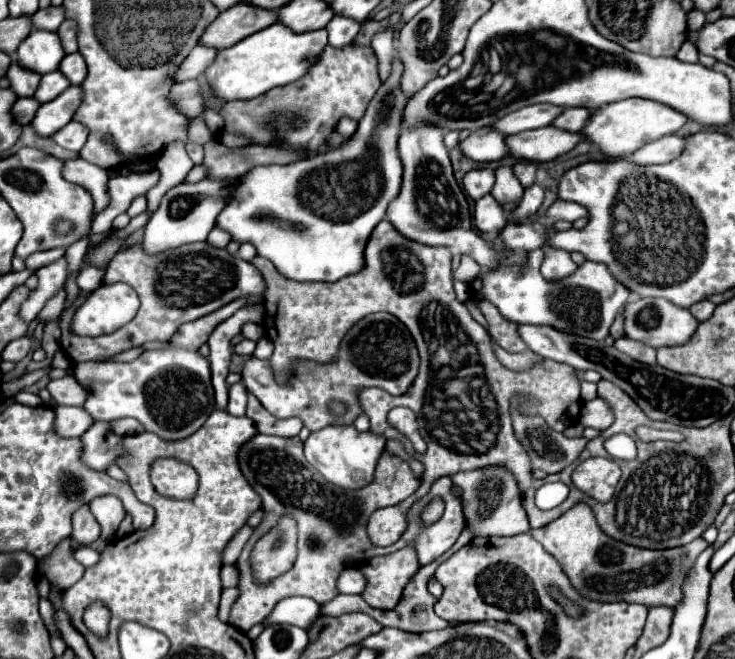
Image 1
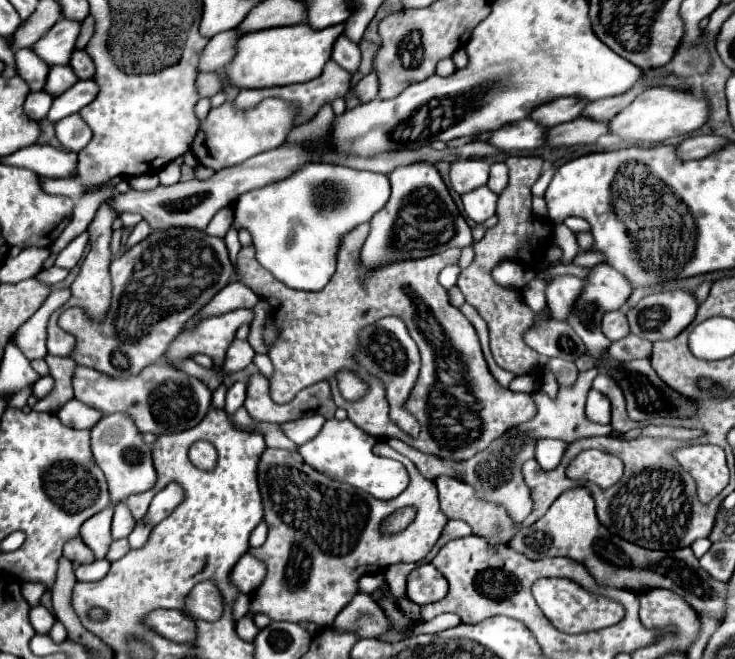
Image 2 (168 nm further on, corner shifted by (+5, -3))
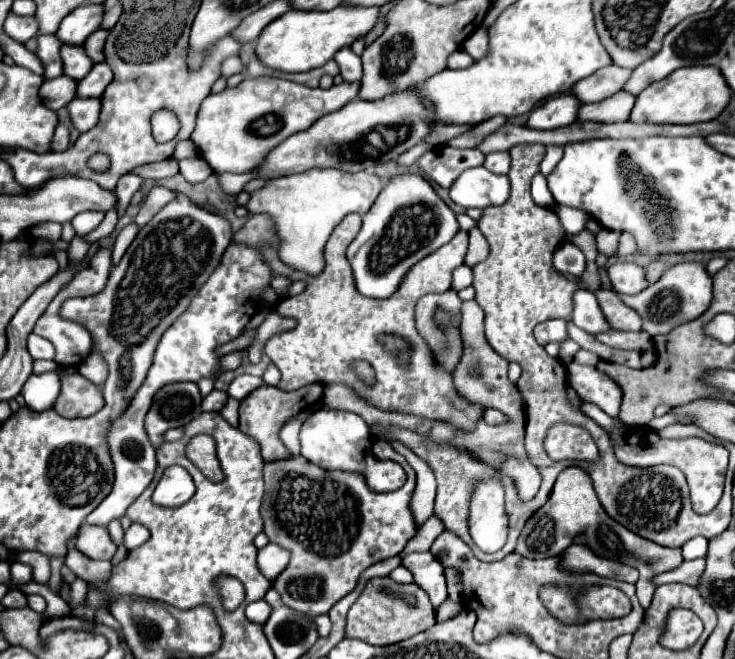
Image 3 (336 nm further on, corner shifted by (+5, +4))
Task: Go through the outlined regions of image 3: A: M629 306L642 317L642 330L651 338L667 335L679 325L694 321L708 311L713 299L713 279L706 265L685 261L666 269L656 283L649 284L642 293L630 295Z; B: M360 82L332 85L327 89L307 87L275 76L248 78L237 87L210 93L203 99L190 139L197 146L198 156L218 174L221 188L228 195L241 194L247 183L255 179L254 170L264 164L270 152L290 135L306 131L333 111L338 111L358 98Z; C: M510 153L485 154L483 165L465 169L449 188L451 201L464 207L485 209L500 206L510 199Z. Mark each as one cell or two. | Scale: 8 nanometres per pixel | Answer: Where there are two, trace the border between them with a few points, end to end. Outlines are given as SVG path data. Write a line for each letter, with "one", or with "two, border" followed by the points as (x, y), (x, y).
A: one
B: two, border (253, 172), (221, 173), (219, 175)
C: two, border (482, 165), (492, 172), (507, 174)

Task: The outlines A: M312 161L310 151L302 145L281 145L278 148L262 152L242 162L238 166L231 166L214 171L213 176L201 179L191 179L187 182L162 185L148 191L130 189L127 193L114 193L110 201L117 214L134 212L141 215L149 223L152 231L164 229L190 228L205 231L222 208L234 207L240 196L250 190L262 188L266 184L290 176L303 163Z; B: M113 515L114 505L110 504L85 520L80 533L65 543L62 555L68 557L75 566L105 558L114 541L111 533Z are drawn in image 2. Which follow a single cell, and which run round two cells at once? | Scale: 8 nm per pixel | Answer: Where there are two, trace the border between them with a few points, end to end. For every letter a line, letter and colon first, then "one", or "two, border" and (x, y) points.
A: one
B: two, border (79, 533), (81, 539), (96, 558)

